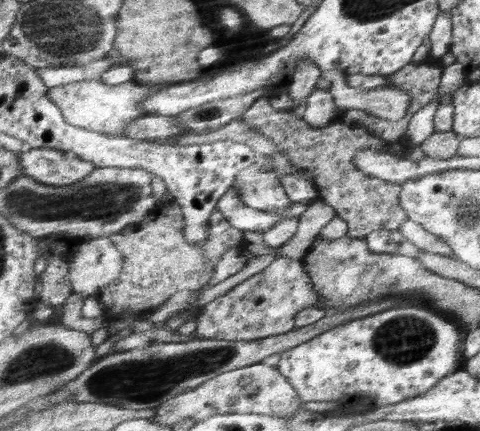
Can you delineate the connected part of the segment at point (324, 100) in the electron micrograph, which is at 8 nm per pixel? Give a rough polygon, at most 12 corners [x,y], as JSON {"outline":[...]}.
{"outline":[[315,88],[299,118],[314,128],[330,124],[335,103],[329,89]]}

